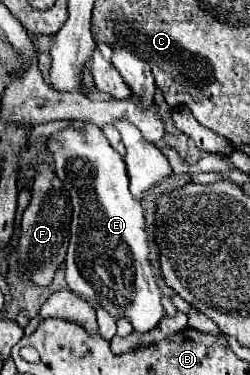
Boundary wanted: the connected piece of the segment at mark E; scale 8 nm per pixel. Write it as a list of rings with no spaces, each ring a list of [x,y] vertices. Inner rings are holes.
[[[87,124],[85,132],[65,128],[49,138],[47,144],[55,158],[57,178],[63,180],[73,204],[71,240],[65,258],[69,290],[105,308],[115,320],[127,318],[133,332],[151,332],[165,316],[161,304],[163,292],[157,286],[155,268],[151,266],[143,208],[129,192],[129,178],[121,154],[111,148],[101,128],[93,124]]]

